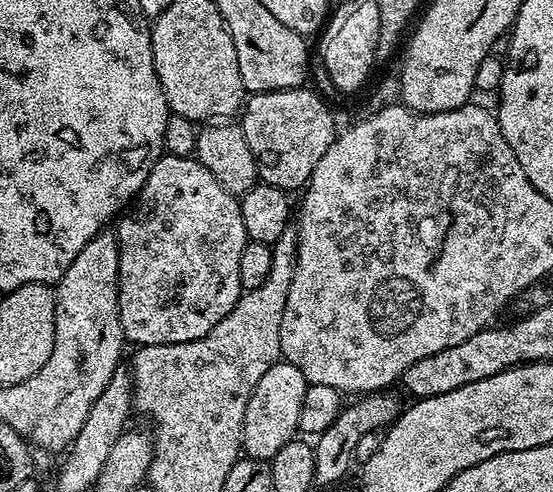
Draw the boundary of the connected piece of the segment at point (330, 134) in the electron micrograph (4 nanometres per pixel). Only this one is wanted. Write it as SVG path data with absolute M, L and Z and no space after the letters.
M308 85L281 91L258 91L247 96L238 125L246 133L250 153L254 153L259 182L289 193L299 192L307 184L318 161L322 161L338 134L331 109L323 96Z

